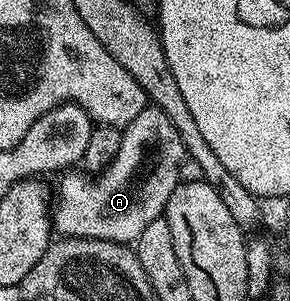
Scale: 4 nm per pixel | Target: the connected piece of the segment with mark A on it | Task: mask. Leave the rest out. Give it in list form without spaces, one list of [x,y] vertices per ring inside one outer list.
[[[155,108],[138,112],[136,119],[123,127],[122,148],[118,150],[118,156],[95,175],[96,182],[92,182],[93,175],[88,172],[68,172],[61,177],[65,178],[60,182],[60,191],[55,191],[52,211],[55,233],[66,238],[97,238],[121,244],[135,243],[136,238],[142,236],[146,224],[163,215],[170,200],[170,192],[174,192],[174,188],[181,183],[178,168],[185,156],[182,140],[178,140],[178,131],[174,124],[170,124],[170,116],[166,116],[166,112]]]

